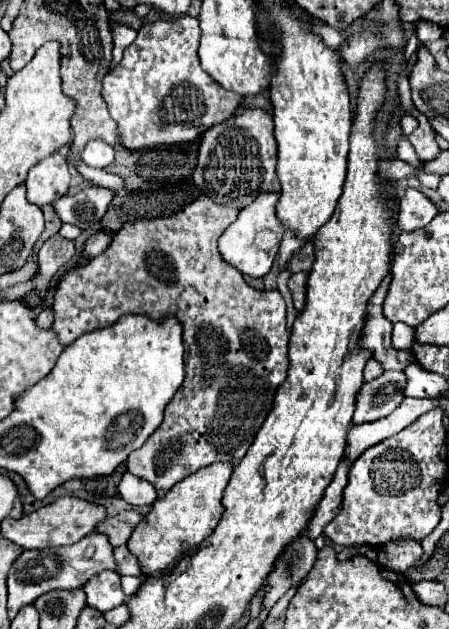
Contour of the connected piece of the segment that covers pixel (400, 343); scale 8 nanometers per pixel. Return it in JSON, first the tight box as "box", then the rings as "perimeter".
{"box":[393,323,415,349],"perimeter":[[[395,323],[393,327],[393,345],[395,349],[409,349],[415,341],[415,329],[409,327],[409,325],[403,325],[403,323]]]}

